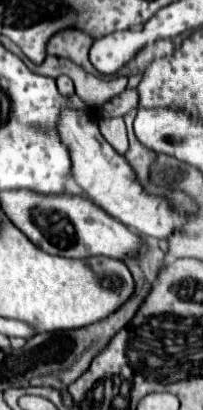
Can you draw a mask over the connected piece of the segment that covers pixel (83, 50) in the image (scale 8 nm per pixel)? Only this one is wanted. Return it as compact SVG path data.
M65 30L65 32L59 32L55 34L49 44L47 44L47 52L51 56L59 56L59 58L67 58L75 64L79 64L85 72L89 74L97 74L97 70L91 66L87 54L89 54L89 48L91 48L93 40L85 34L85 32L79 32L79 30Z

